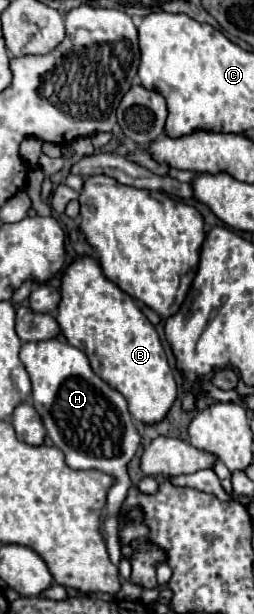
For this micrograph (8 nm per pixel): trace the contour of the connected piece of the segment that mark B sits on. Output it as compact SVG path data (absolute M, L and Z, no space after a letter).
M85 255L65 267L55 319L67 341L87 355L91 369L127 399L137 421L157 423L165 417L177 397L177 385L159 335L137 303L103 275L93 257Z

